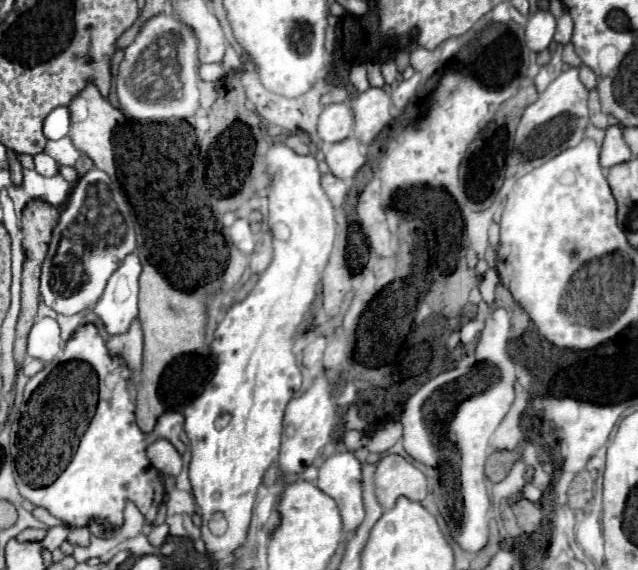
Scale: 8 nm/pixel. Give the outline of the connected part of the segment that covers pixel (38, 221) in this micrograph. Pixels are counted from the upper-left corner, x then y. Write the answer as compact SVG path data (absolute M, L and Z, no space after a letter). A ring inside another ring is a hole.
M28 201L22 211L22 251L26 251L26 261L22 261L22 273L36 273L24 275L24 293L26 289L38 291L36 281L40 281L42 261L48 251L52 229L58 221L60 209L48 205L46 201ZM28 279L34 279L34 285L28 287Z

